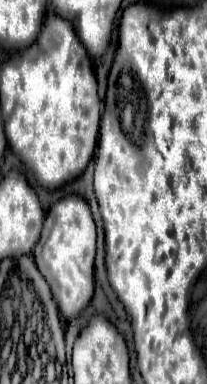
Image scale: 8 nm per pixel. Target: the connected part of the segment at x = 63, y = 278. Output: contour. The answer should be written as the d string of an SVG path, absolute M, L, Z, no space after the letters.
M68 195L56 201L46 213L40 241L34 249L36 265L50 283L52 295L64 319L78 315L94 293L94 253L96 253L96 225L88 203L80 195Z

